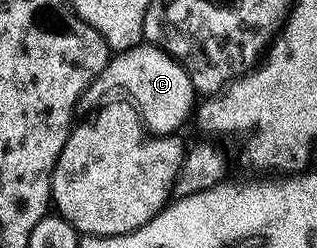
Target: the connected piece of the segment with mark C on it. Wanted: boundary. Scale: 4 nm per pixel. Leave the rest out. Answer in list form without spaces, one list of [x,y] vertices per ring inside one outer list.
[[[142,43],[114,52],[105,70],[93,81],[97,84],[97,89],[105,89],[105,85],[121,85],[125,93],[133,93],[133,97],[137,97],[136,116],[141,116],[142,123],[153,135],[176,134],[177,128],[188,117],[190,120],[195,109],[195,90],[187,71],[181,62],[176,61],[159,45]]]

